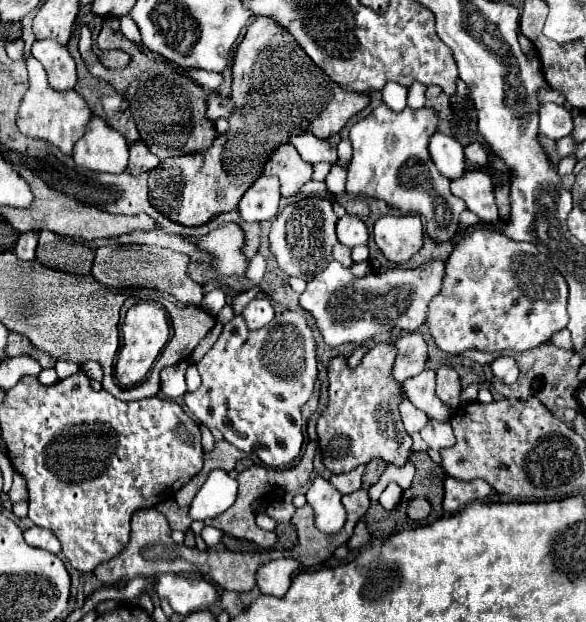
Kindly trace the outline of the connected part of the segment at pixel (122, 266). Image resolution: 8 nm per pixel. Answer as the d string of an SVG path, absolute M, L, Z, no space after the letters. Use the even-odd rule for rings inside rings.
M106 245L98 247L90 275L108 287L150 287L168 291L184 305L200 305L202 303L202 287L186 277L188 257L170 249L146 247L146 245Z

